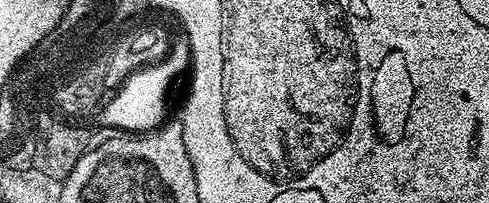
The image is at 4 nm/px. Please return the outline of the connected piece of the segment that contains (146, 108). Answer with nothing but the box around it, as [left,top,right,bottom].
[98,37,191,133]

